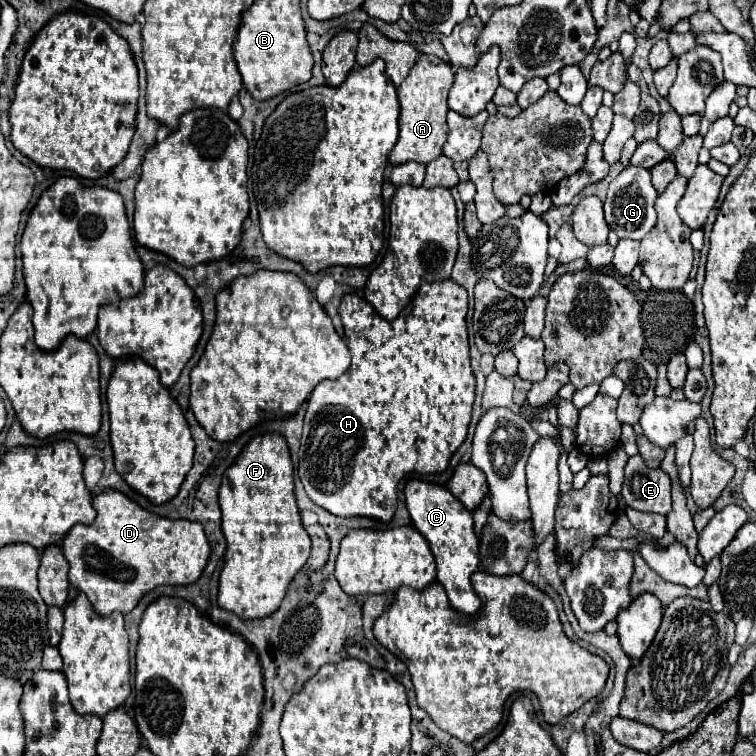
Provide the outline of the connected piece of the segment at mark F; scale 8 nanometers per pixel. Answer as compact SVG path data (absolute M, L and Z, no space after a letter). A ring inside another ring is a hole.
M259 434L241 450L221 480L219 506L227 540L219 606L243 620L265 618L279 608L289 582L305 566L311 552L311 540L295 504L289 446L281 434Z

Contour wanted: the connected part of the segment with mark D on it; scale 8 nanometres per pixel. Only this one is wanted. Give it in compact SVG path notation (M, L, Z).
M105 490L97 496L93 496L93 508L97 512L95 522L85 526L77 524L73 526L65 540L63 540L63 552L65 558L71 566L69 570L69 582L87 594L89 602L101 616L109 616L111 612L121 612L127 614L131 612L139 598L145 592L151 592L155 586L161 584L193 584L211 554L209 542L205 538L203 526L199 522L189 522L189 520L169 520L163 516L155 516L149 510L141 508L139 504L133 504L127 496L121 496L121 492Z

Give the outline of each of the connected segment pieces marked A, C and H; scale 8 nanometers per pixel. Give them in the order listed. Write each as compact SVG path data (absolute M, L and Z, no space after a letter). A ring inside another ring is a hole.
M419 54L417 62L413 64L409 76L401 82L397 88L399 104L401 104L401 116L399 116L399 140L395 148L389 152L391 164L405 164L409 160L429 164L441 154L441 148L447 140L447 94L453 86L453 68L445 60L431 56L431 54Z
M409 480L405 484L405 504L413 526L431 546L437 562L437 582L447 590L451 606L463 614L475 614L481 606L481 600L471 586L471 574L479 568L479 538L473 530L473 514L445 486L421 480Z
M451 278L443 280L443 282L431 282L431 284L421 282L413 300L401 310L401 314L395 320L383 320L381 316L377 316L377 312L373 310L373 306L369 306L369 302L365 298L361 298L357 294L345 294L339 304L339 316L341 316L341 322L345 328L345 340L347 340L347 348L353 354L353 360L351 360L349 370L343 376L339 376L337 380L319 382L309 398L309 406L307 406L307 414L305 414L305 428L303 428L303 436L301 436L297 474L305 486L307 496L317 506L329 510L331 514L369 516L369 518L377 518L381 522L389 522L397 508L399 480L407 472L429 472L431 474L431 472L445 470L451 454L463 444L463 440L467 436L467 428L469 428L469 420L471 420L471 406L473 406L473 398L475 398L475 378L473 378L473 372L469 366L469 344L467 344L467 324L465 324L467 292Z

